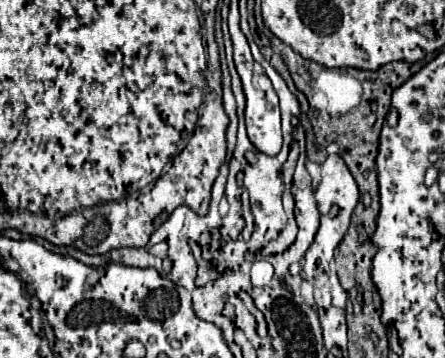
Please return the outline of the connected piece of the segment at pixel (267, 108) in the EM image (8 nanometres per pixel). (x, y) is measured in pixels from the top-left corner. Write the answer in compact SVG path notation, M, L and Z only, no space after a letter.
M238 2L230 4L230 16L228 16L228 26L230 26L230 36L234 44L234 62L238 68L238 74L242 78L242 88L246 94L246 130L250 142L258 146L268 156L276 156L282 148L282 130L280 130L280 106L278 106L278 96L272 88L270 78L260 70L250 54L250 46L246 42L246 36L240 30L240 14L238 14Z

